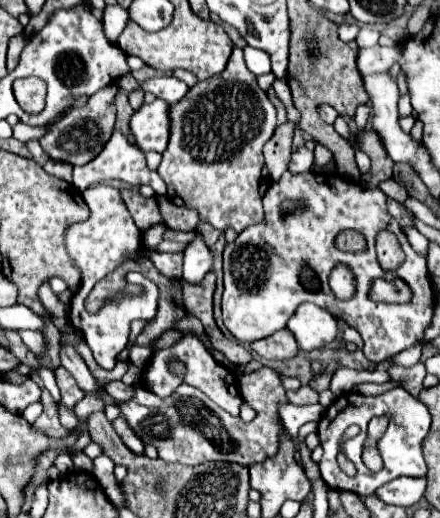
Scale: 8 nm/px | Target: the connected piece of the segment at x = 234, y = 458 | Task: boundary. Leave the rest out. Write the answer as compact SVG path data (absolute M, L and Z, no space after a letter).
M62 344L60 350L62 366L74 376L78 382L78 388L84 394L96 394L106 404L116 404L120 408L122 418L130 424L130 428L136 432L136 436L144 444L152 444L158 450L158 456L166 462L180 462L186 466L196 466L208 460L224 460L224 462L236 462L250 466L254 462L262 462L268 456L274 456L278 450L278 434L282 424L278 422L278 410L276 404L286 402L284 388L278 380L278 372L274 368L260 368L256 372L246 374L238 381L238 389L242 397L247 397L249 405L258 412L254 422L246 424L240 418L232 418L228 412L224 412L220 406L216 406L204 392L198 388L192 388L188 384L180 384L176 392L170 398L158 398L152 392L144 390L142 386L132 386L134 396L128 402L114 402L110 396L102 390L98 380L90 374L84 360L76 354L76 350L70 344Z

